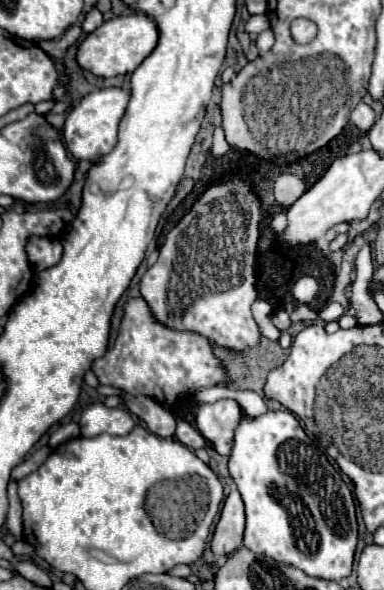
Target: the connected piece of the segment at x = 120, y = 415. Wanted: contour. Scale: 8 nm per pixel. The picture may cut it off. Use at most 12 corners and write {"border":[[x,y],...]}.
{"border":[[102,403],[84,409],[84,437],[128,435],[136,423],[126,409]]}

